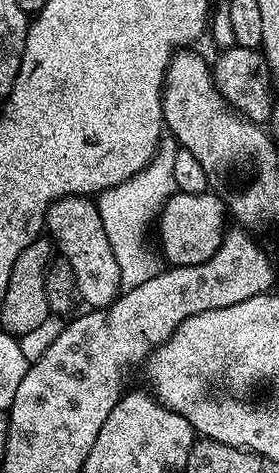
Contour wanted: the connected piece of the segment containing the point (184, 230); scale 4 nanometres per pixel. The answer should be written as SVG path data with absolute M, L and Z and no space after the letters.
M209 190L200 193L175 193L162 207L157 218L156 231L162 242L162 251L176 267L200 265L216 253L222 244L222 236L228 230L228 208L217 195Z

